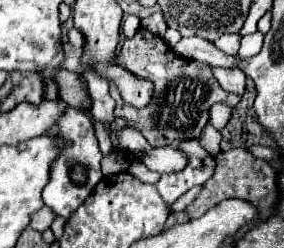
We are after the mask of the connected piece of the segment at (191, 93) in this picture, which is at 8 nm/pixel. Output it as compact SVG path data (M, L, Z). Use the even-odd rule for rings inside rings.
M139 28L131 40L123 40L123 46L119 54L113 58L113 62L137 78L151 80L155 86L151 102L145 108L137 110L123 104L117 86L109 84L109 94L117 102L115 116L125 118L127 126L139 130L151 146L169 146L173 142L197 140L209 122L209 108L213 106L213 102L223 102L231 108L239 102L239 98L231 98L231 94L217 84L209 64L177 56L163 42L163 38L151 34L145 28Z

